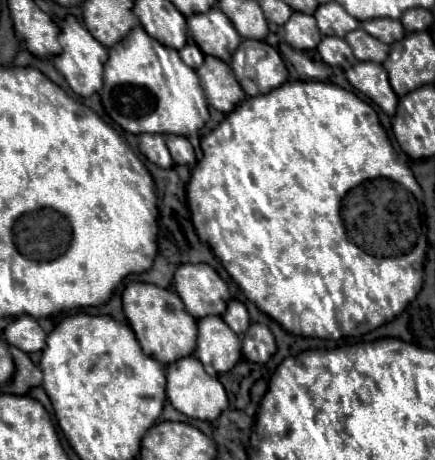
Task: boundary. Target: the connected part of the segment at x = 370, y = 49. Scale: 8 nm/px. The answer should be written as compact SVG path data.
M355 29L353 33L347 33L345 41L349 43L349 47L353 49L353 55L359 61L383 63L385 57L389 55L389 45L385 45L383 41L379 41L373 35L365 33L363 29Z

